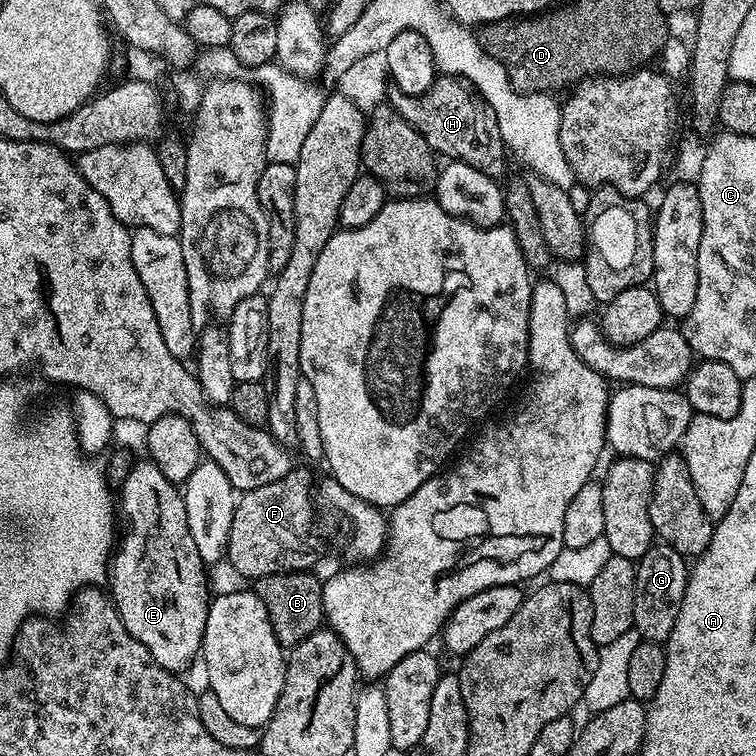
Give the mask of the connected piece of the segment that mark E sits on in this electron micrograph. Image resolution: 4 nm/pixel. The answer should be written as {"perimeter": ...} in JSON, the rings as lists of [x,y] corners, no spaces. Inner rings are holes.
{"perimeter":[[[142,458],[142,460],[137,459],[133,463],[129,477],[118,488],[118,496],[118,512],[122,517],[123,523],[124,520],[128,523],[128,529],[125,532],[123,529],[110,561],[110,585],[112,584],[112,588],[110,587],[110,599],[115,604],[122,622],[126,626],[126,630],[130,634],[134,634],[134,638],[138,638],[138,642],[142,642],[142,646],[146,646],[146,650],[150,650],[154,662],[158,662],[158,666],[162,666],[168,672],[184,674],[184,671],[191,666],[192,659],[195,656],[197,659],[201,655],[204,646],[204,631],[206,630],[206,614],[208,613],[208,605],[210,603],[210,591],[208,592],[208,576],[204,573],[207,572],[206,565],[204,565],[202,558],[198,554],[198,546],[194,546],[194,537],[190,535],[190,526],[186,526],[186,506],[184,505],[183,491],[177,485],[168,481],[166,474],[162,474],[162,470],[158,470],[158,466],[152,459]]]}

